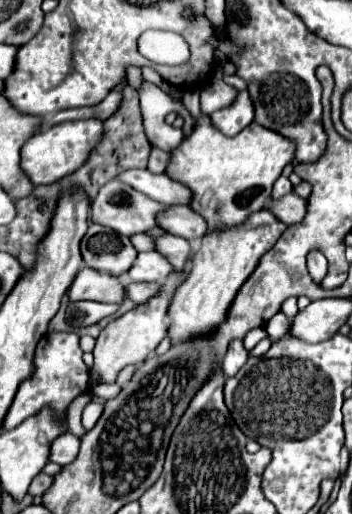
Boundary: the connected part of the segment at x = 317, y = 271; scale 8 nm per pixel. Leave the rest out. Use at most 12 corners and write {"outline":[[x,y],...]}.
{"outline":[[321,250],[307,254],[311,278],[319,284],[327,274],[327,260]]}

